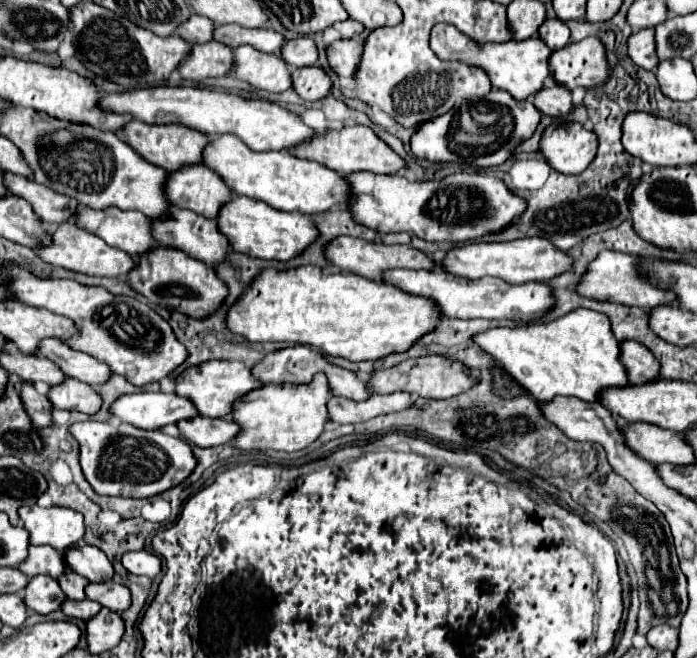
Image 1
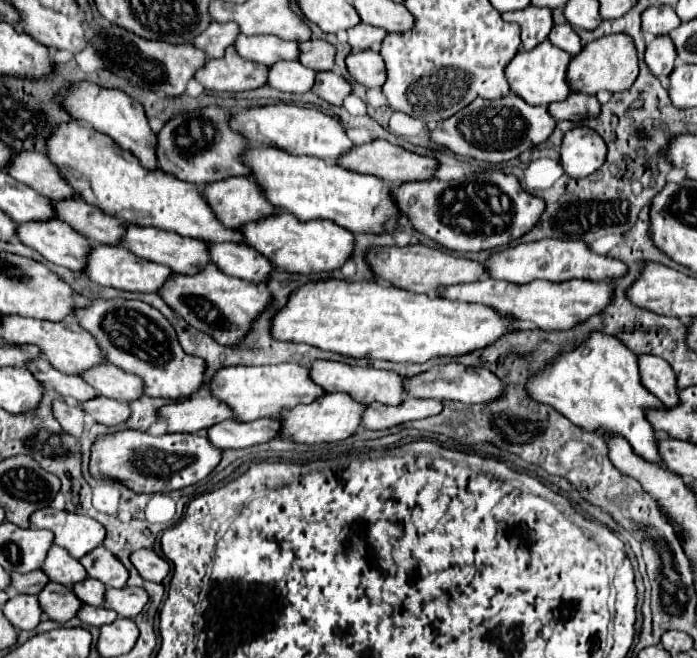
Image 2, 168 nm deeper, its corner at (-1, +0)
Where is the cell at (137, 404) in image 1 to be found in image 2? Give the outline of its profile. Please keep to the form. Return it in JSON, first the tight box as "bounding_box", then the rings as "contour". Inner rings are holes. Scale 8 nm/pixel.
{"bounding_box":[159,395,235,433],"contour":[[[193,395],[183,401],[175,401],[159,411],[159,419],[163,419],[171,433],[199,433],[207,431],[209,427],[235,419],[235,413],[227,403],[219,401],[217,397],[199,397]]]}

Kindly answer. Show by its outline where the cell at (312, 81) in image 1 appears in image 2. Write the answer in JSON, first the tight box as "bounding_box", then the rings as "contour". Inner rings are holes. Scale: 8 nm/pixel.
{"bounding_box":[313,71,353,105],"contour":[[[323,71],[323,73],[317,73],[317,83],[313,87],[313,93],[317,97],[321,97],[323,101],[331,103],[331,105],[343,105],[345,97],[351,95],[353,87],[351,83],[339,75],[337,71]]]}

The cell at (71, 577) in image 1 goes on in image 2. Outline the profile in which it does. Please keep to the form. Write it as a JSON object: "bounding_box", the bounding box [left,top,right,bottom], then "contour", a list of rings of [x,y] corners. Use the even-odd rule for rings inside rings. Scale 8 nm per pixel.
{"bounding_box":[73,579,107,605],"contour":[[[85,579],[77,585],[73,585],[73,591],[85,605],[101,605],[103,603],[103,593],[107,591],[107,587],[101,581]]]}

